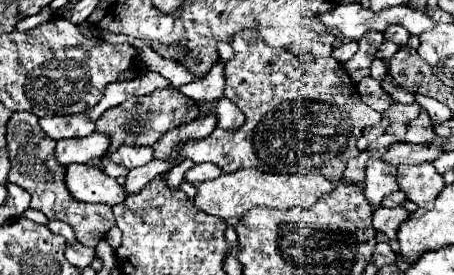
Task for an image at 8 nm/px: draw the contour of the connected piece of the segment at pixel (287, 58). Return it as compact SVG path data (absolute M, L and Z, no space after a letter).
M256 29L238 31L230 45L234 49L234 57L226 63L224 97L240 107L240 111L246 115L246 121L236 131L216 127L206 139L186 143L180 149L180 155L190 157L196 163L210 161L218 165L222 173L254 167L266 173L312 173L324 175L328 181L338 181L346 169L346 161L350 157L358 157L360 153L356 149L356 141L362 135L362 129L382 121L382 113L374 111L362 101L344 65L334 57L316 57L312 53L294 55L288 47L272 47L258 35Z

